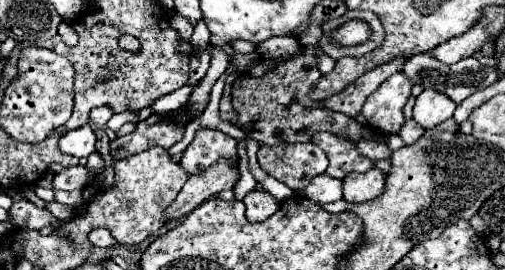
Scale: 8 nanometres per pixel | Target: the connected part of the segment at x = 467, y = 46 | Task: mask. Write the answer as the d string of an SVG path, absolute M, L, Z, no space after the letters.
M474 26L468 32L464 32L460 36L454 36L446 44L436 46L434 50L428 52L428 56L434 56L436 60L446 62L446 64L454 64L460 58L472 56L484 44L484 38L488 38L486 30L482 26Z

